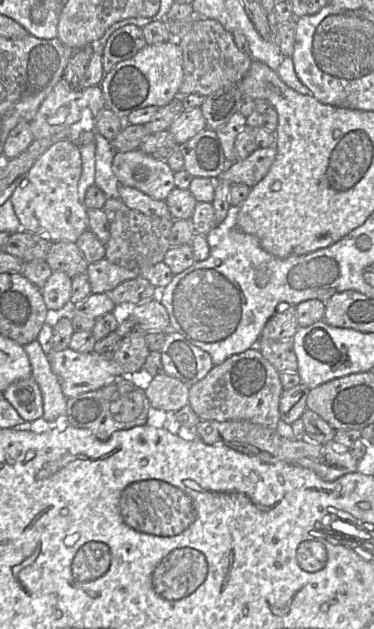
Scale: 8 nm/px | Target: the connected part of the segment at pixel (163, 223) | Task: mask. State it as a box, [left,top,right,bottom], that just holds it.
[102,198,172,272]

